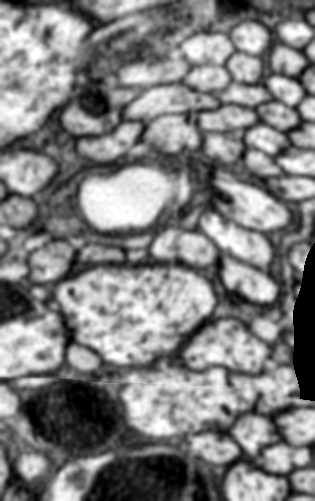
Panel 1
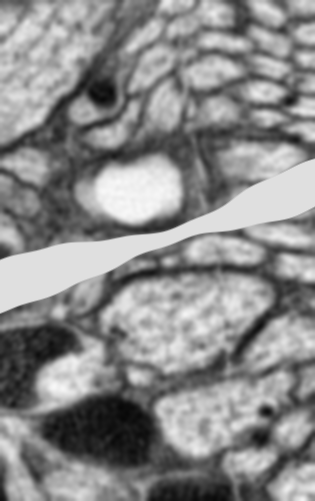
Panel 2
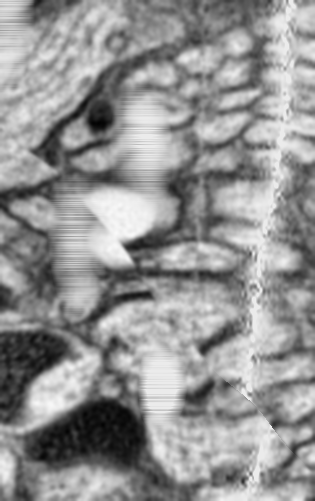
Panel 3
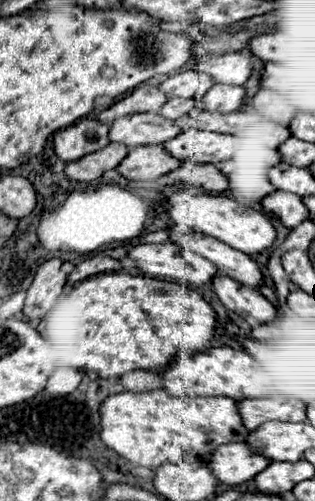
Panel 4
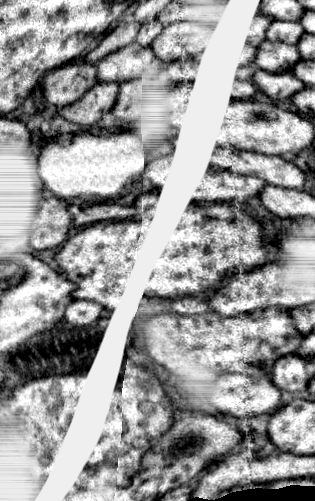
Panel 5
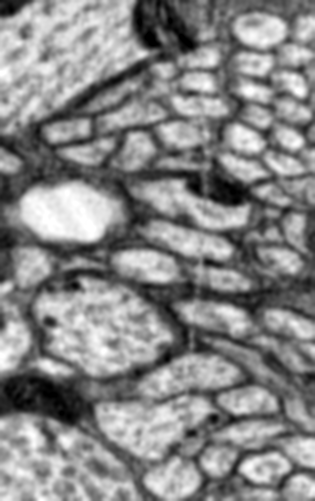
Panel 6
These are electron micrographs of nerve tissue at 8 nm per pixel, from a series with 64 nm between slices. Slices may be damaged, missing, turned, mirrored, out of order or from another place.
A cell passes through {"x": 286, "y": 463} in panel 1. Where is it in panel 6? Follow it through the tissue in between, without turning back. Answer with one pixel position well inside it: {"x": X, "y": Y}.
{"x": 261, "y": 469}

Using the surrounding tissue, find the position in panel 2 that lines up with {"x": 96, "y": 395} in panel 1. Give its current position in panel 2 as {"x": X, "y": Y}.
{"x": 131, "y": 411}

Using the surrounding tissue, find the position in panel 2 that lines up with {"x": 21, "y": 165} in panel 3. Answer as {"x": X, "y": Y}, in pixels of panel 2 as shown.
{"x": 1, "y": 118}

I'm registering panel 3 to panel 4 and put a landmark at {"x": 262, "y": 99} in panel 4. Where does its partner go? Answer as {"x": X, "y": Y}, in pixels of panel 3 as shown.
{"x": 259, "y": 75}

